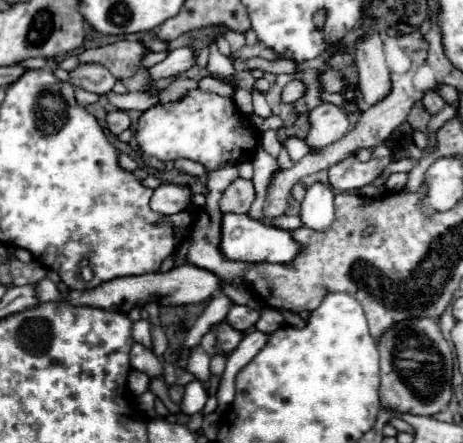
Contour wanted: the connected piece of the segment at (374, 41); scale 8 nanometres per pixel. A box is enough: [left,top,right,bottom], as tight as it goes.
[356,31,392,107]

